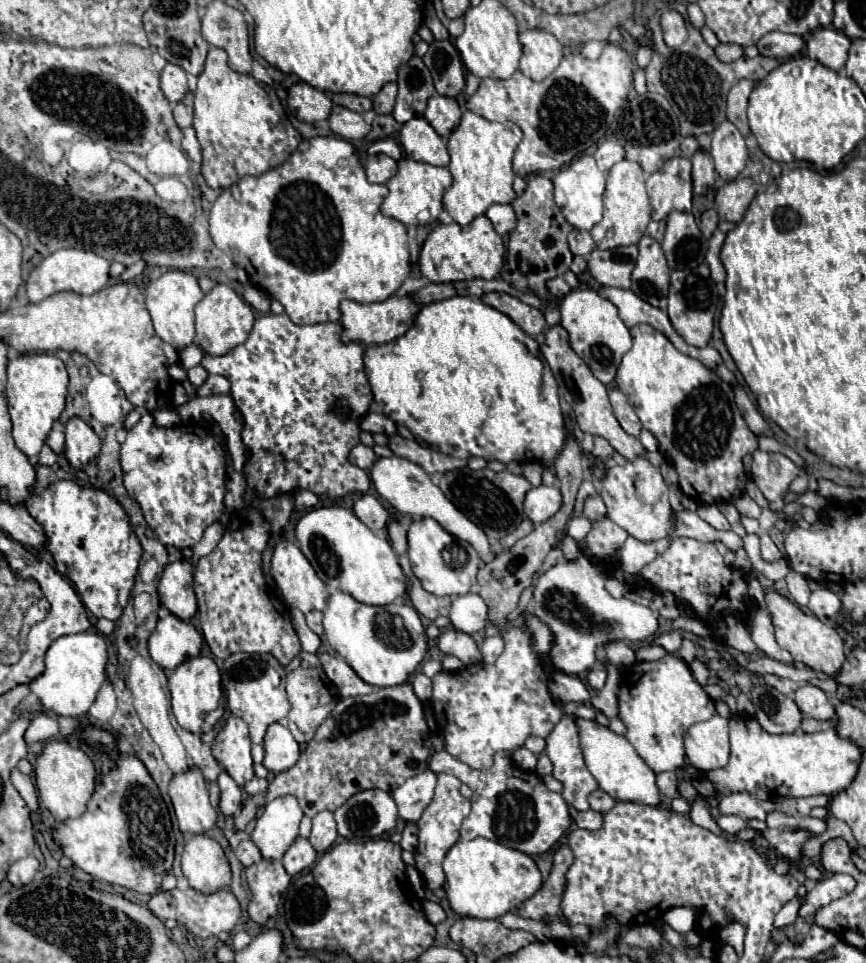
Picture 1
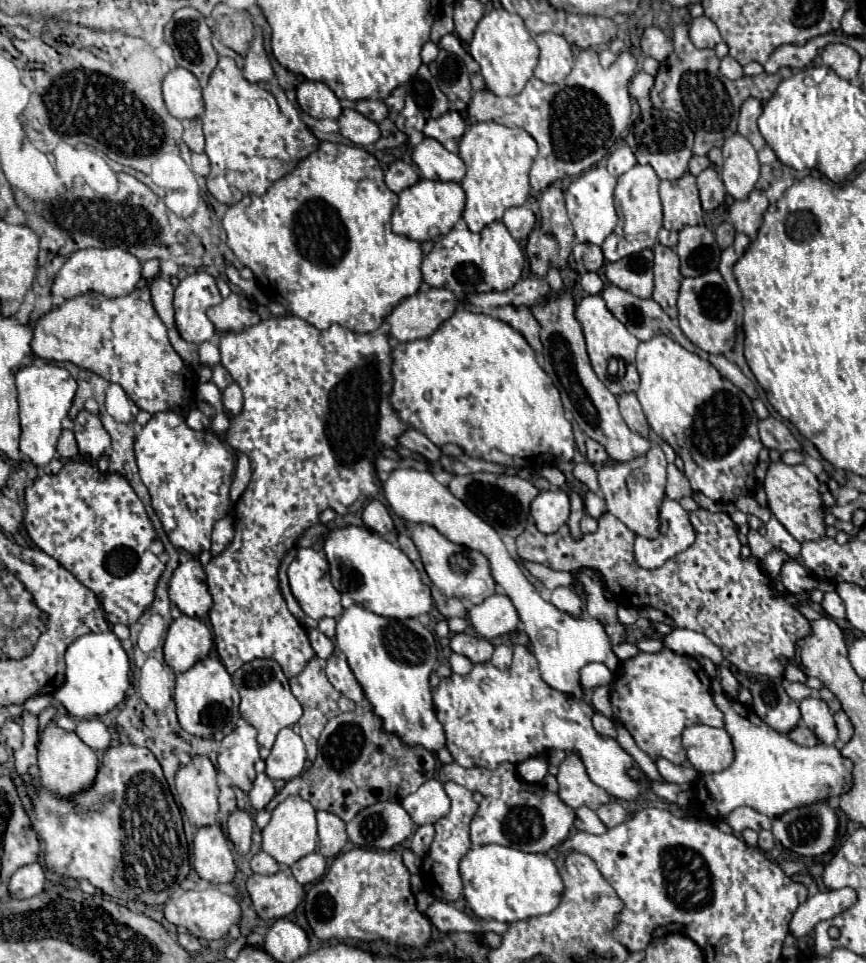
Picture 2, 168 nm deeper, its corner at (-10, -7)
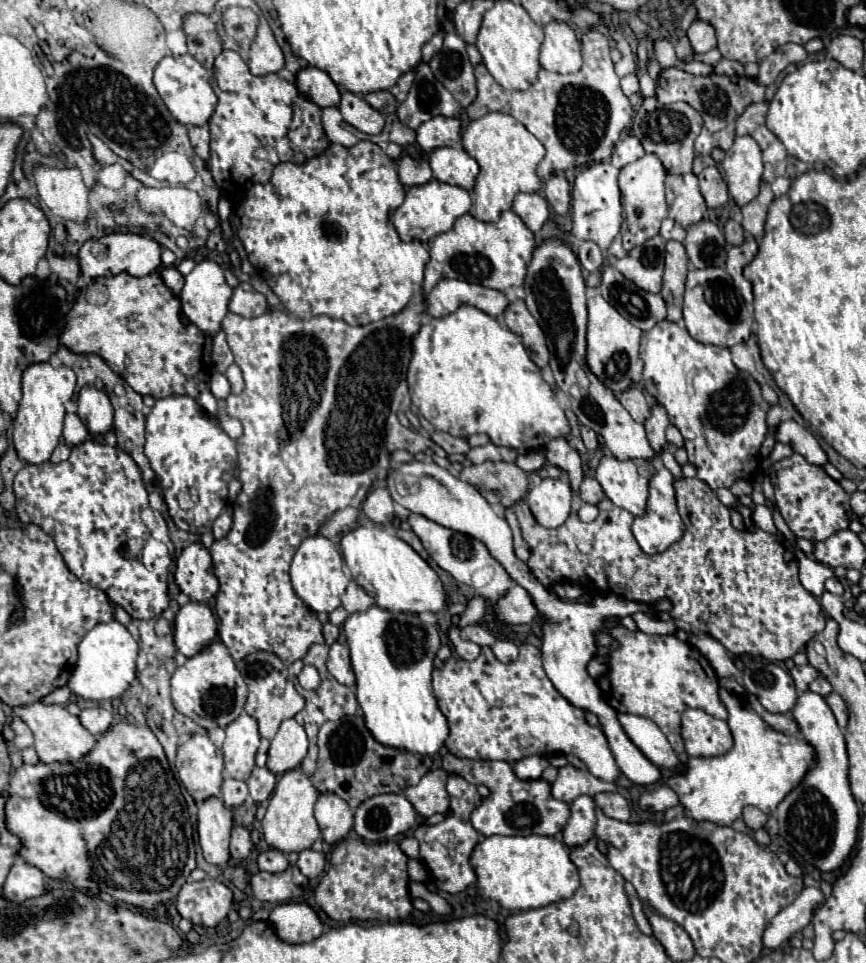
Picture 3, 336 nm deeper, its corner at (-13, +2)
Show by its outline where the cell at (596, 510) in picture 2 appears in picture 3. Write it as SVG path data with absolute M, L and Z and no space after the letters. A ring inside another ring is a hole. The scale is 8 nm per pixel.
M584 478L584 482L582 482L582 486L580 486L580 498L584 500L584 502L588 502L588 504L598 504L600 500L604 500L604 490L602 490L602 486L598 484L598 480L596 478Z

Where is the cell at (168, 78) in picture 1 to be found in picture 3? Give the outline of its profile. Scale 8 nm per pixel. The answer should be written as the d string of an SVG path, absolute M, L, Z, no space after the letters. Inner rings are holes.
M190 54L162 58L154 70L154 84L164 104L168 106L170 114L184 126L198 126L198 124L204 126L216 108L216 94L212 92L210 86L210 74Z

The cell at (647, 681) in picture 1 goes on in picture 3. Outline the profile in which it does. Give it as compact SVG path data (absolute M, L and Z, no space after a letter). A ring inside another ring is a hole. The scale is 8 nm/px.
M616 626L612 636L620 642L618 650L598 648L598 654L610 658L610 668L606 676L598 678L604 700L618 712L638 714L650 718L664 732L672 748L682 754L686 760L682 736L680 736L680 718L686 708L702 708L710 716L726 720L726 708L718 698L718 676L710 662L688 642L678 640L676 636L650 636L644 632L630 632L624 626Z

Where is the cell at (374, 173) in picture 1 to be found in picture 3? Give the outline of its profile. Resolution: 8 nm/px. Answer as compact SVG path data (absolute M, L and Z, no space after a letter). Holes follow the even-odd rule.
M402 156L398 160L398 176L404 186L418 186L432 180L432 170L426 160L414 160L410 156Z

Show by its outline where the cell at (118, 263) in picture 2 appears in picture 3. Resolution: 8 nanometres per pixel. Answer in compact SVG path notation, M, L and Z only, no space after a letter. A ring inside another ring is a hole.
M106 234L102 238L90 238L82 244L78 252L78 264L84 278L98 278L98 276L116 276L128 272L136 278L152 274L160 266L160 246L150 240L148 236L138 234Z

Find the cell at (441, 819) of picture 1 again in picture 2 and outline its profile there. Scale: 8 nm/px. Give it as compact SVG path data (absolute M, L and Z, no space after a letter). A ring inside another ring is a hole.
M453 781L445 783L445 793L451 799L451 811L435 823L435 839L429 847L429 853L423 857L421 879L425 889L439 901L457 901L463 895L463 881L459 875L459 861L471 847L469 841L469 823L477 811L477 803L473 801L473 793Z

